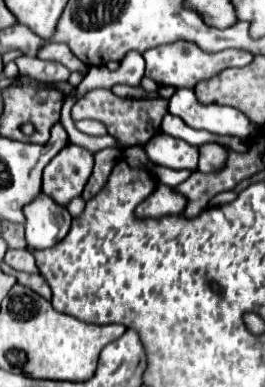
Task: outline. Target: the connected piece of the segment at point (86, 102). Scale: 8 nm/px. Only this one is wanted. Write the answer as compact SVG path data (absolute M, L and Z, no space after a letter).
M92 89L86 95L82 95L72 107L74 121L96 119L104 123L108 129L108 135L112 135L118 141L120 149L126 149L132 145L146 145L148 139L152 139L152 135L160 131L160 123L166 113L168 113L168 99L162 99L162 97L150 97L140 101L122 99L122 97L116 97L110 89Z

